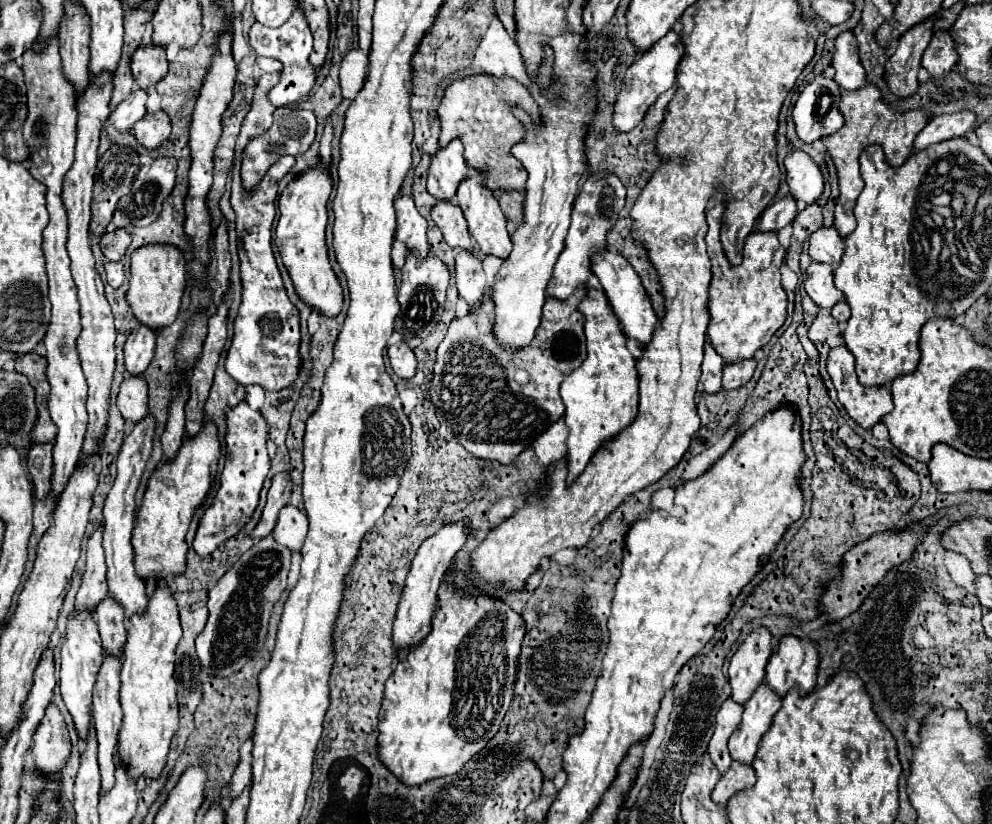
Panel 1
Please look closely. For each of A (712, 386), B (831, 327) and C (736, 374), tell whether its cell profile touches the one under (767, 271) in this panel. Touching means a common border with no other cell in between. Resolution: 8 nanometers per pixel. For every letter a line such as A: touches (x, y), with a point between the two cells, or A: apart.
A: touches (716, 350)
B: apart
C: touches (739, 360)

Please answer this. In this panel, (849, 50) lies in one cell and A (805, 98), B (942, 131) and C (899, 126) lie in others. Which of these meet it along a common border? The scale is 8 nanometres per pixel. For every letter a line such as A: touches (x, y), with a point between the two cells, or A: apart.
A: touches (837, 83)
B: apart
C: touches (856, 88)

